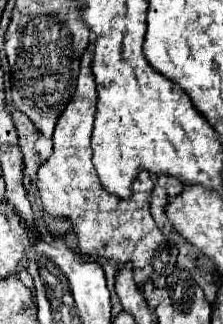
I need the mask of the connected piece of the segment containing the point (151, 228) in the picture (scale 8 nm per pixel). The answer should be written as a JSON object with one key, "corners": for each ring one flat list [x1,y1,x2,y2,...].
{"corners":[[89,51,81,57,81,73,77,77,77,89,61,113,53,133,53,155,37,171,37,191,43,201,43,209,51,217,67,217,73,225,73,235,79,241,83,255,95,255,115,259,119,267,131,263,137,287,153,281,155,287,163,287,167,275,175,269,177,247,167,243,155,219,149,211,149,197,153,193,153,179,149,173,139,173,133,185,133,197,123,201,111,197,97,179,91,163,91,123,95,119,95,81,91,75]]}

